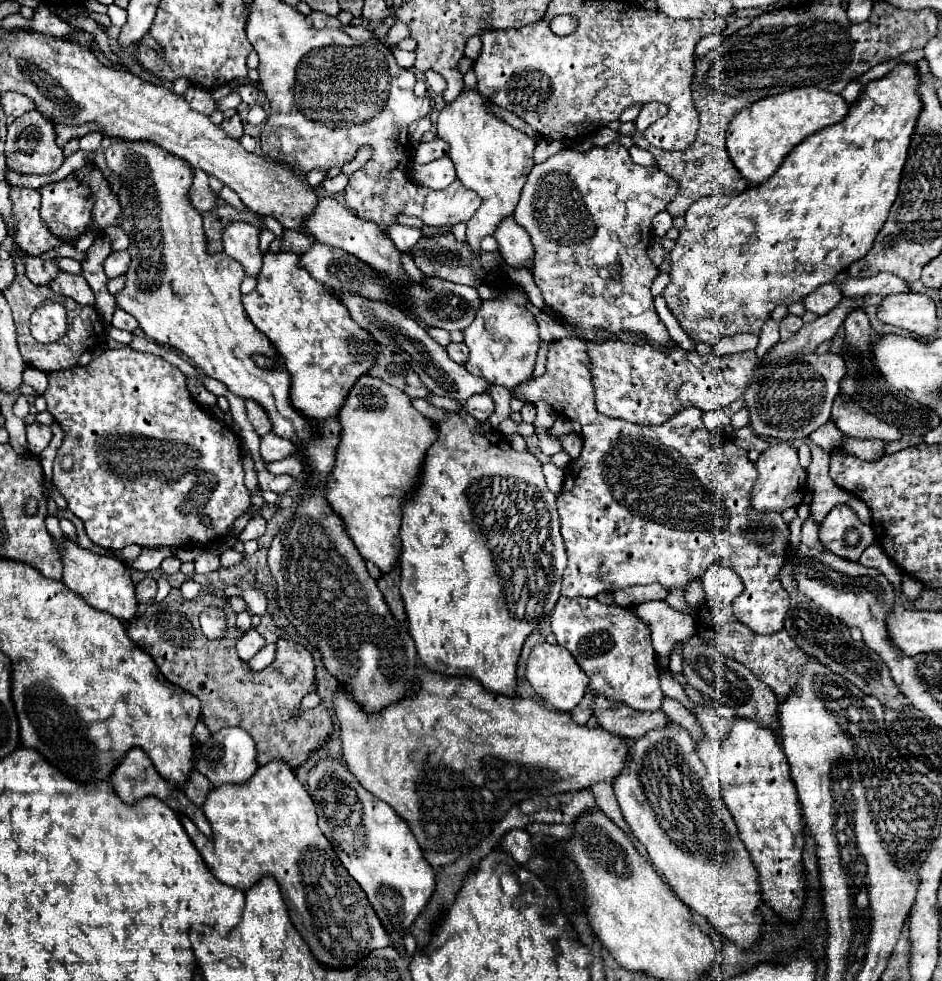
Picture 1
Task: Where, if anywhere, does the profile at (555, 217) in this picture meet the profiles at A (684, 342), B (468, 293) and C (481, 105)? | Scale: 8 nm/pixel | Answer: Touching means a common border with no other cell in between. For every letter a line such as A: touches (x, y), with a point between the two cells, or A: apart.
A: touches (661, 320)
B: apart
C: touches (522, 188)

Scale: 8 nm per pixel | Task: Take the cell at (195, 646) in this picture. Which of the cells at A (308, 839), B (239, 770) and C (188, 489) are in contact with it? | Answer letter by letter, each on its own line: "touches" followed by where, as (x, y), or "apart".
A: touches (280, 759)
B: touches (244, 731)
C: apart

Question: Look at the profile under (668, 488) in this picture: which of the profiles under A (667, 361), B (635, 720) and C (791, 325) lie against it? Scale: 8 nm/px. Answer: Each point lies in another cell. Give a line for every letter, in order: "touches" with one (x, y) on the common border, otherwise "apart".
A: touches (621, 417)
B: apart
C: apart

